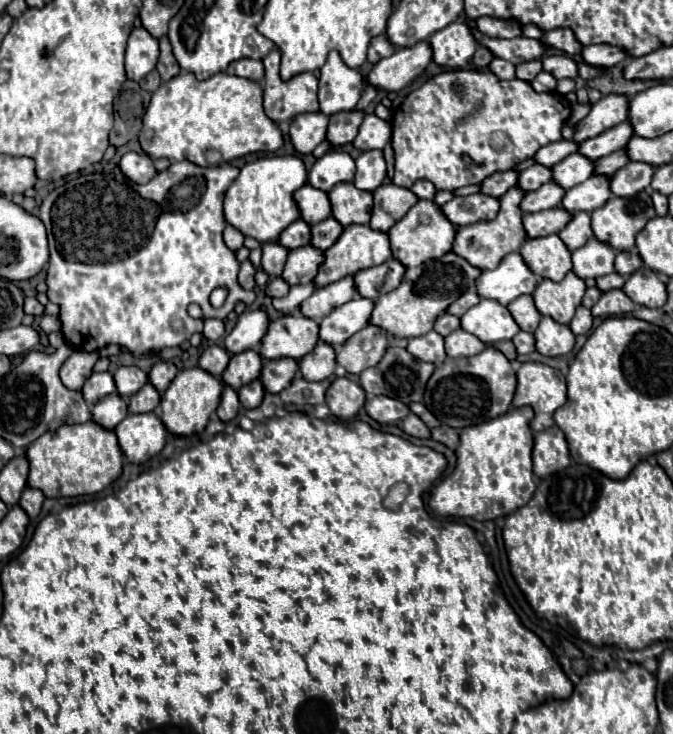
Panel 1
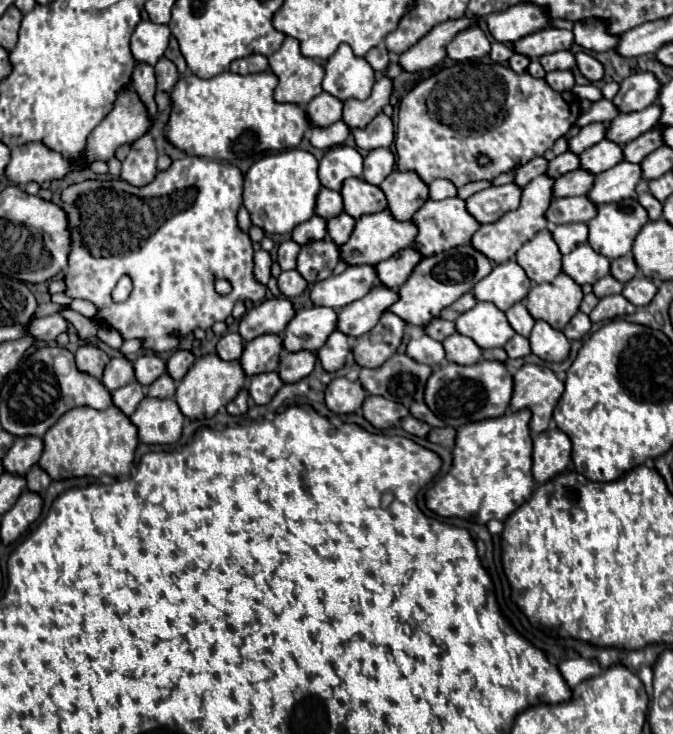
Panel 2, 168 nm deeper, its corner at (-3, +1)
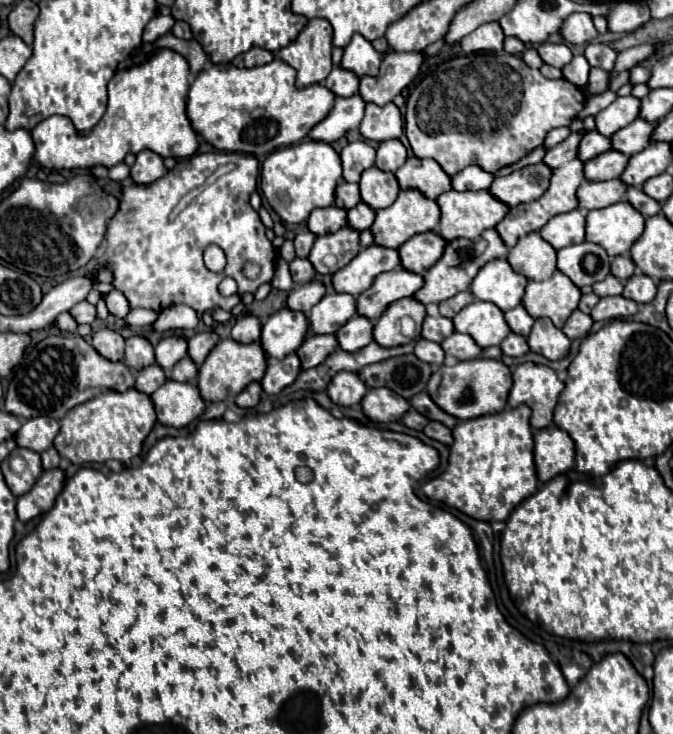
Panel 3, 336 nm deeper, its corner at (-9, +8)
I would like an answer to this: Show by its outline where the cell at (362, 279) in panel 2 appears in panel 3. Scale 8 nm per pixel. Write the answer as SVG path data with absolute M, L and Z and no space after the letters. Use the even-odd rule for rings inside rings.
M372 244L364 248L350 264L346 264L342 270L338 270L332 276L332 284L336 292L346 294L362 294L372 286L372 280L380 272L396 270L402 266L400 254L394 248L386 248L380 244Z

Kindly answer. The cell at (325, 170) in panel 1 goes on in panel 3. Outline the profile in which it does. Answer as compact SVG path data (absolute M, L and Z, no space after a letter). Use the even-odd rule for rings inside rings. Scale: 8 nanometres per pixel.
M360 140L360 142L352 142L348 144L342 152L340 152L340 158L342 158L342 168L344 168L344 180L346 182L360 182L360 174L364 170L368 170L370 166L374 166L374 160L376 160L376 150Z

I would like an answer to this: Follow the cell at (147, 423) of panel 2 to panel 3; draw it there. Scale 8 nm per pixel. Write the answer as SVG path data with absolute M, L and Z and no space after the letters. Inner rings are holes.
M166 380L154 394L158 422L164 426L184 428L192 420L204 414L206 402L200 396L200 390L194 382L176 382Z

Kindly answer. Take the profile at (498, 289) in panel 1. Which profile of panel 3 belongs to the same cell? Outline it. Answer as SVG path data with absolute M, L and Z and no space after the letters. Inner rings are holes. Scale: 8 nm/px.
M492 260L484 264L470 284L470 292L476 300L492 302L500 310L510 310L522 302L526 278L510 268L506 260Z

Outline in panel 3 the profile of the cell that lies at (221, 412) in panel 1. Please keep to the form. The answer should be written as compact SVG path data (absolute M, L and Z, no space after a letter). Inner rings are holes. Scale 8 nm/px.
M252 382L252 384L248 384L248 386L236 396L236 404L238 404L240 408L252 408L252 406L258 404L260 392L262 392L260 382Z

